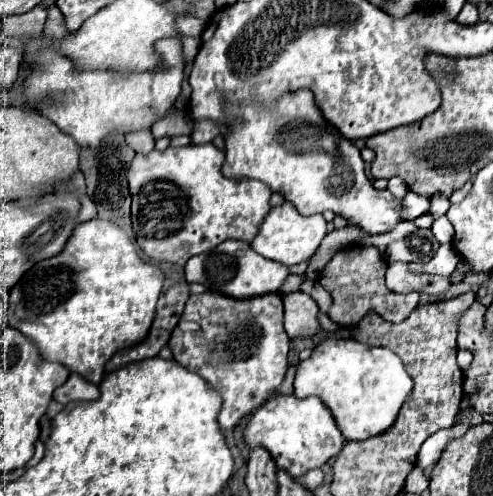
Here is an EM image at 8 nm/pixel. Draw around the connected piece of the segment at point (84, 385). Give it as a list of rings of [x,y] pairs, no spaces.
[[[71,373],[71,377],[67,379],[67,383],[65,385],[61,385],[57,391],[55,391],[55,395],[53,395],[53,399],[55,401],[59,401],[61,405],[67,405],[67,403],[71,403],[71,401],[91,401],[91,399],[99,399],[99,387],[97,385],[93,385],[93,383],[89,383],[87,379],[83,379],[81,375],[77,375],[77,373]]]

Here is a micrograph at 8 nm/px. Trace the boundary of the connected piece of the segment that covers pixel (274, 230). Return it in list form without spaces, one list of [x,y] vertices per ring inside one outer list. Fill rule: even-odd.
[[[285,201],[283,205],[273,207],[269,211],[267,219],[263,221],[263,227],[259,229],[259,235],[251,241],[251,247],[255,251],[259,251],[261,255],[291,267],[291,265],[311,259],[311,255],[317,251],[317,247],[321,245],[325,235],[327,235],[327,221],[323,215],[307,215],[305,217],[295,207],[291,207],[289,201]]]

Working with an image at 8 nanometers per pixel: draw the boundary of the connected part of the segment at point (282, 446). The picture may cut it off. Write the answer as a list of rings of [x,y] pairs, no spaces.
[[[295,395],[271,397],[263,407],[259,407],[259,411],[253,413],[243,435],[249,447],[265,447],[273,455],[277,469],[285,469],[293,477],[301,477],[309,469],[323,467],[343,449],[345,443],[333,413],[327,405],[323,405],[323,401],[317,397],[299,399]]]

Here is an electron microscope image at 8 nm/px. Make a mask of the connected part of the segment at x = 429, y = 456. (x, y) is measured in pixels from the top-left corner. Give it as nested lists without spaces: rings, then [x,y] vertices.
[[[475,385],[475,391],[467,395],[469,407],[459,413],[459,423],[457,423],[457,425],[453,425],[451,429],[445,429],[445,431],[437,431],[435,435],[431,435],[431,439],[427,439],[427,441],[423,443],[423,447],[421,447],[421,451],[419,451],[419,457],[417,457],[417,467],[421,467],[421,469],[433,467],[433,465],[437,463],[437,459],[441,457],[443,449],[449,445],[449,441],[461,439],[461,437],[467,433],[467,429],[471,427],[471,421],[469,421],[469,411],[473,409],[473,407],[471,407],[471,397],[473,397],[475,393],[477,393],[477,385]]]

